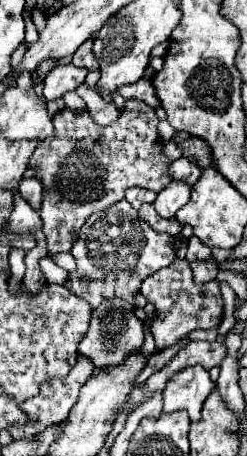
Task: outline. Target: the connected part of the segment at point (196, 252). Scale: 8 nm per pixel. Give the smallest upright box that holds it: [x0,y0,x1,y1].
[187,239,211,261]

